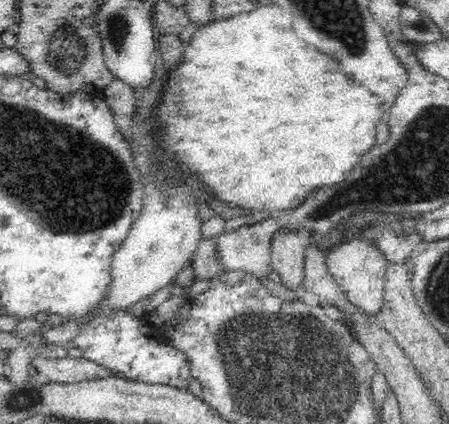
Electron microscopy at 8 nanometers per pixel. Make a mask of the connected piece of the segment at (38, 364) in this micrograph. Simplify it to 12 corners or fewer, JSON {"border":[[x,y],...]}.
{"border":[[84,357],[30,360],[50,383],[100,379],[108,368]]}

